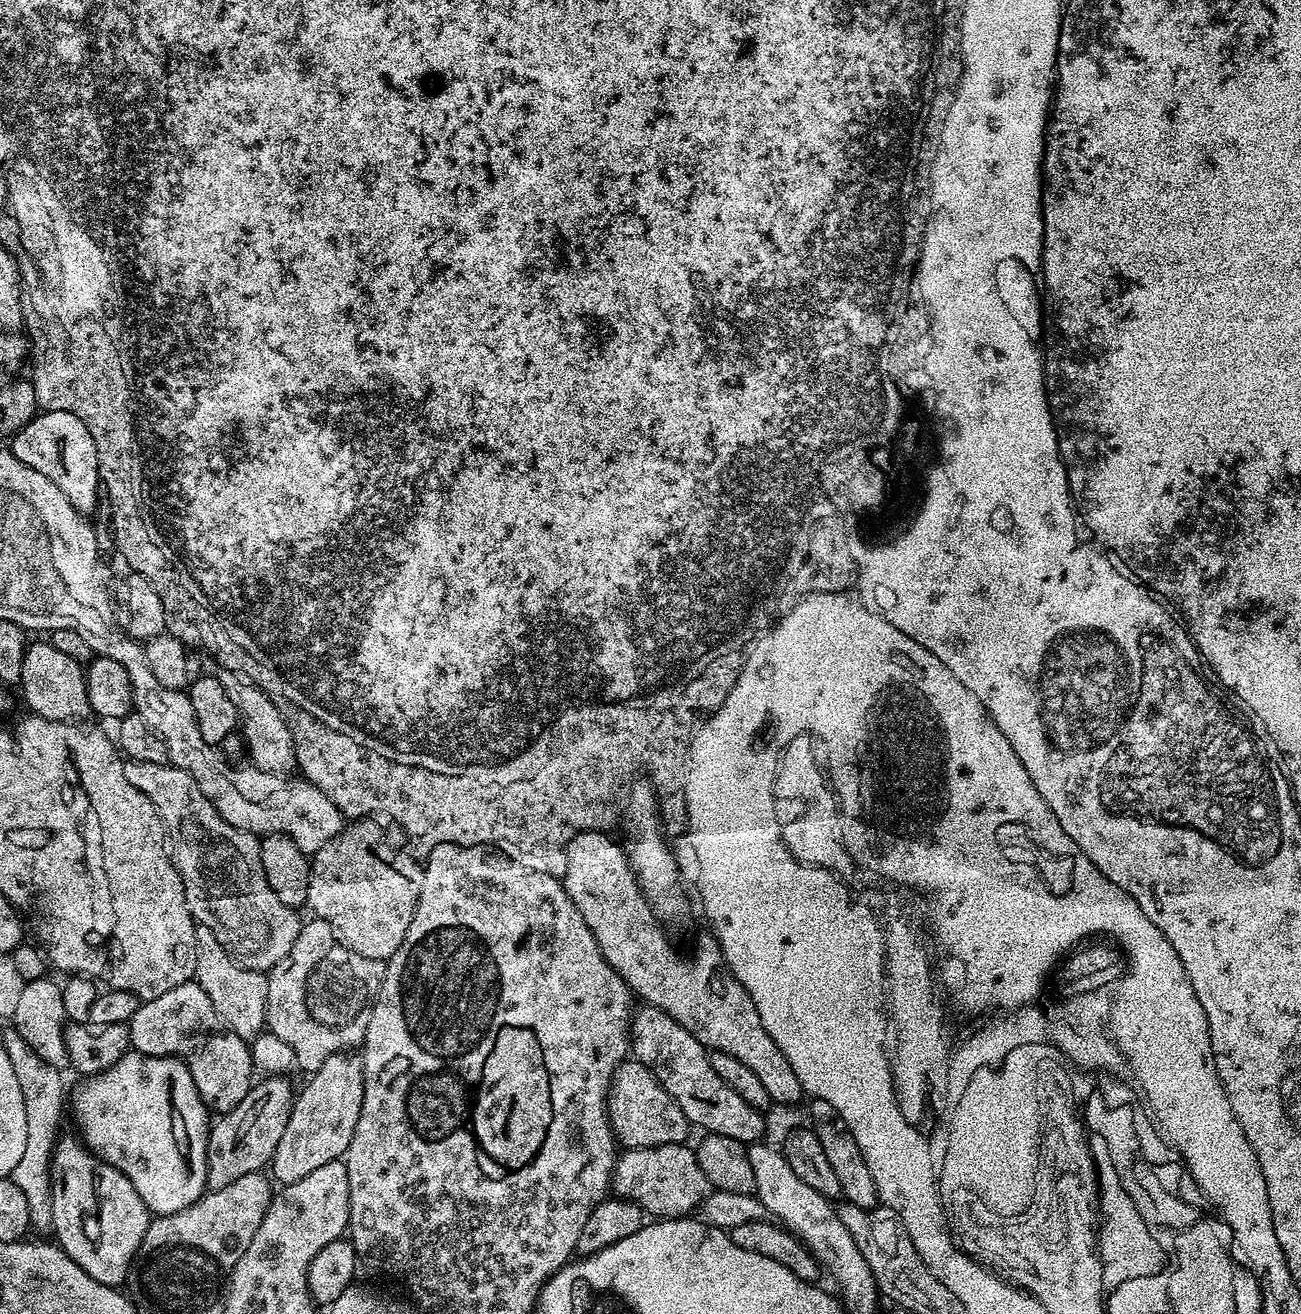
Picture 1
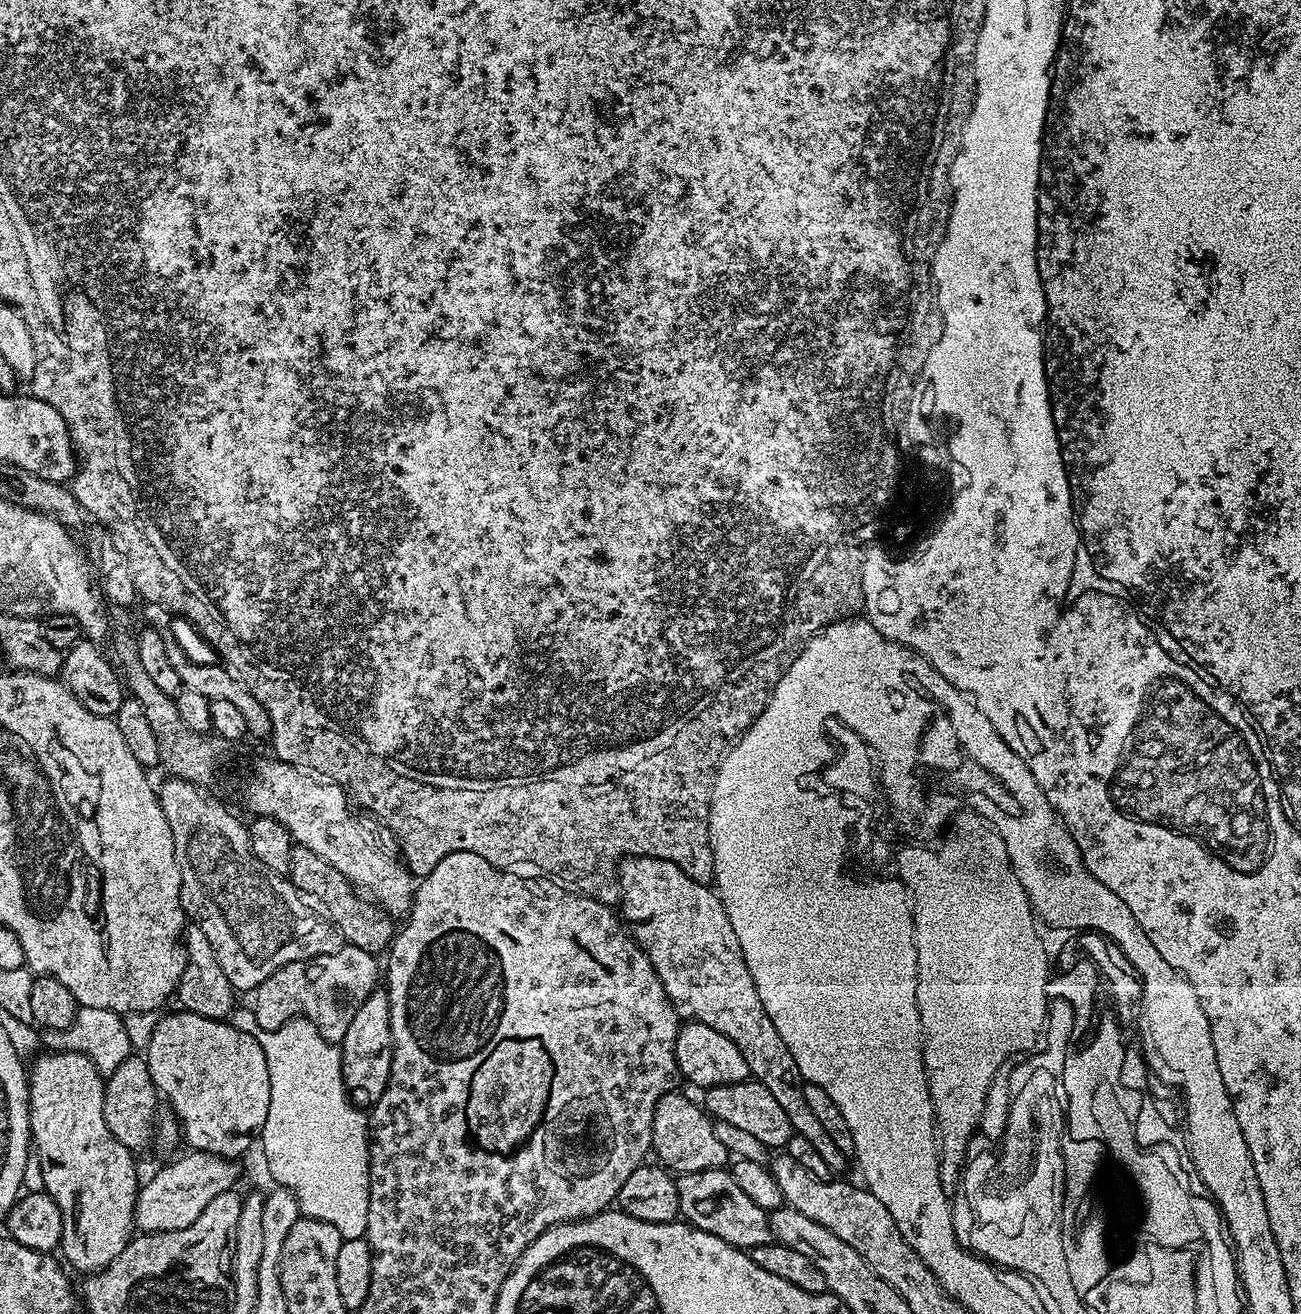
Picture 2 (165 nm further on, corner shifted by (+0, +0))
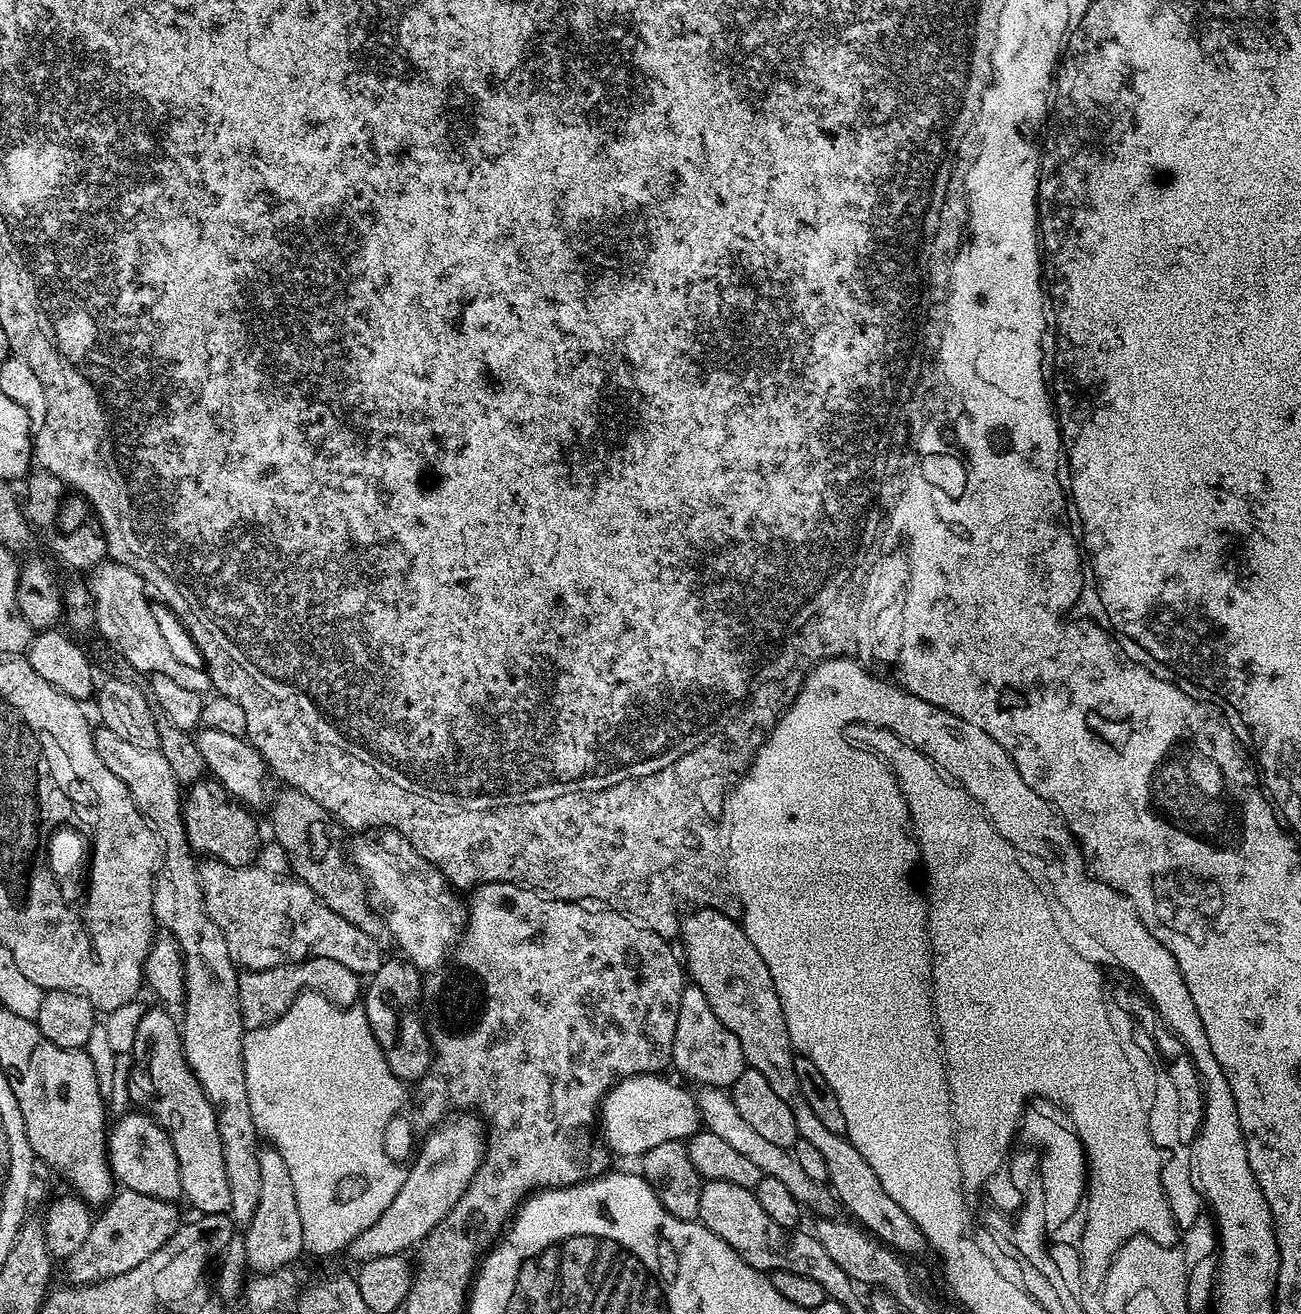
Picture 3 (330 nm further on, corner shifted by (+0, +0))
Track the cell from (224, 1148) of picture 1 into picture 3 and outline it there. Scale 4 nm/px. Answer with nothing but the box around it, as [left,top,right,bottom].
[67,1187,181,1285]

